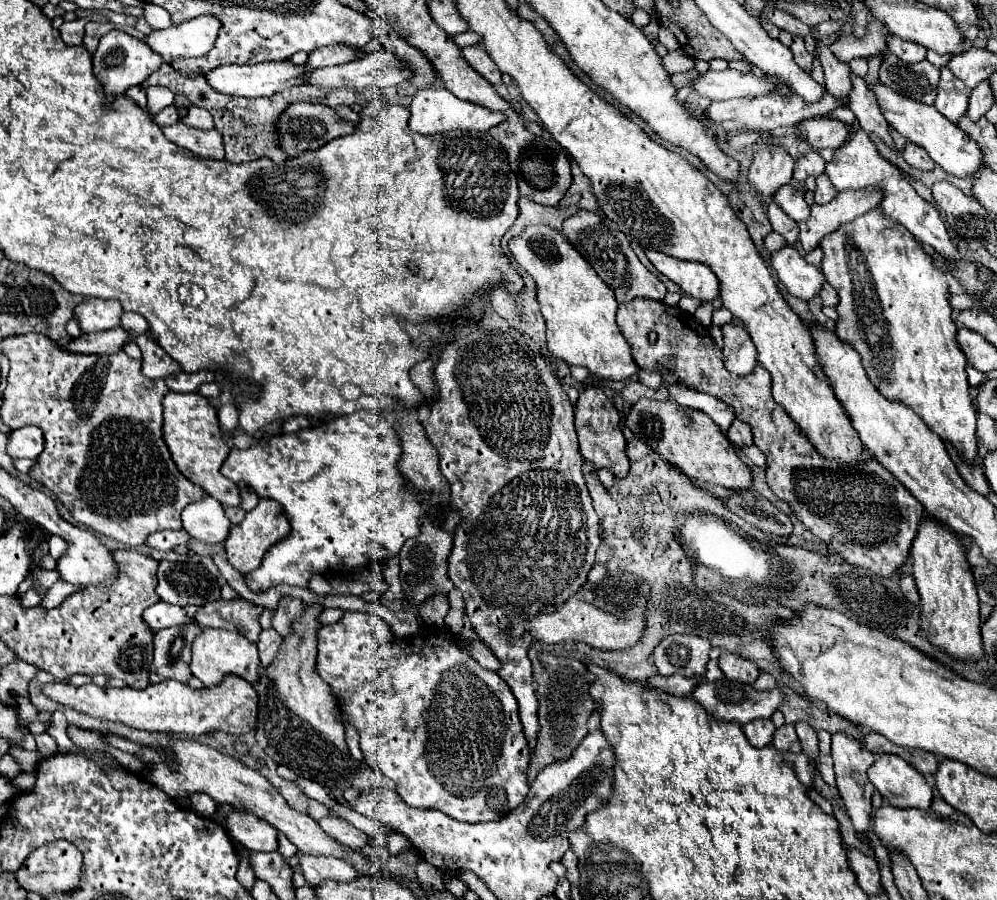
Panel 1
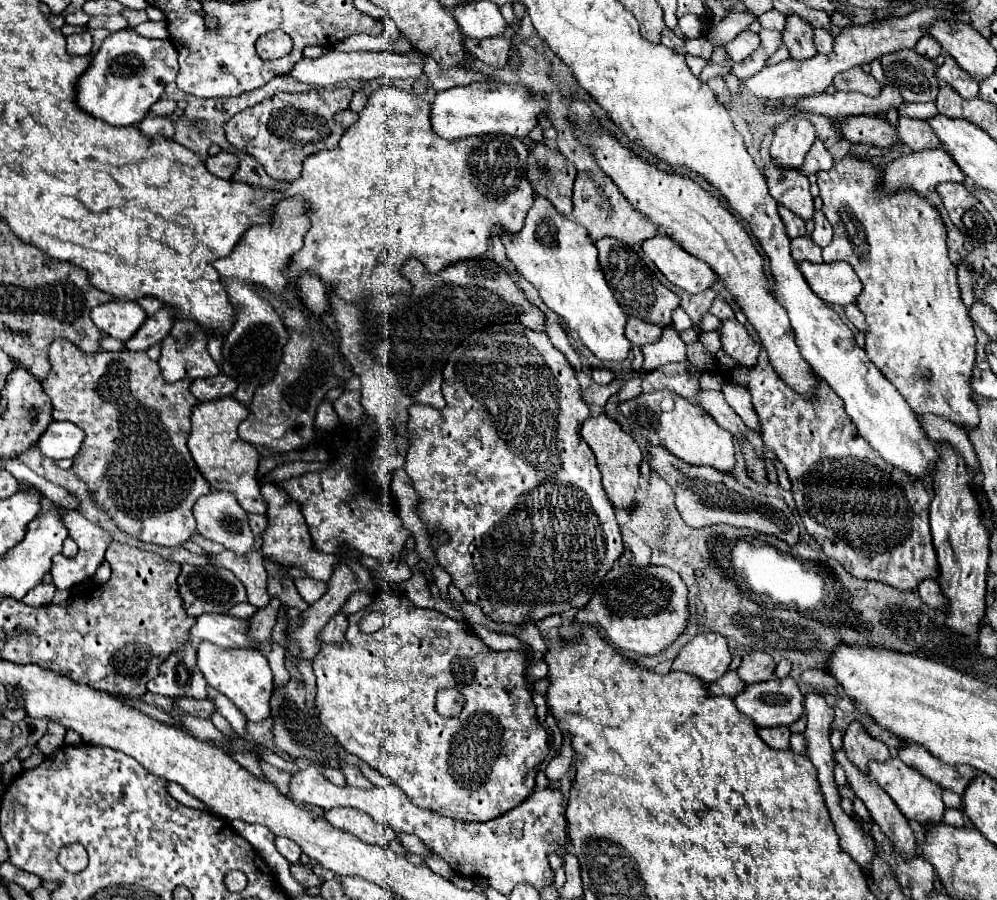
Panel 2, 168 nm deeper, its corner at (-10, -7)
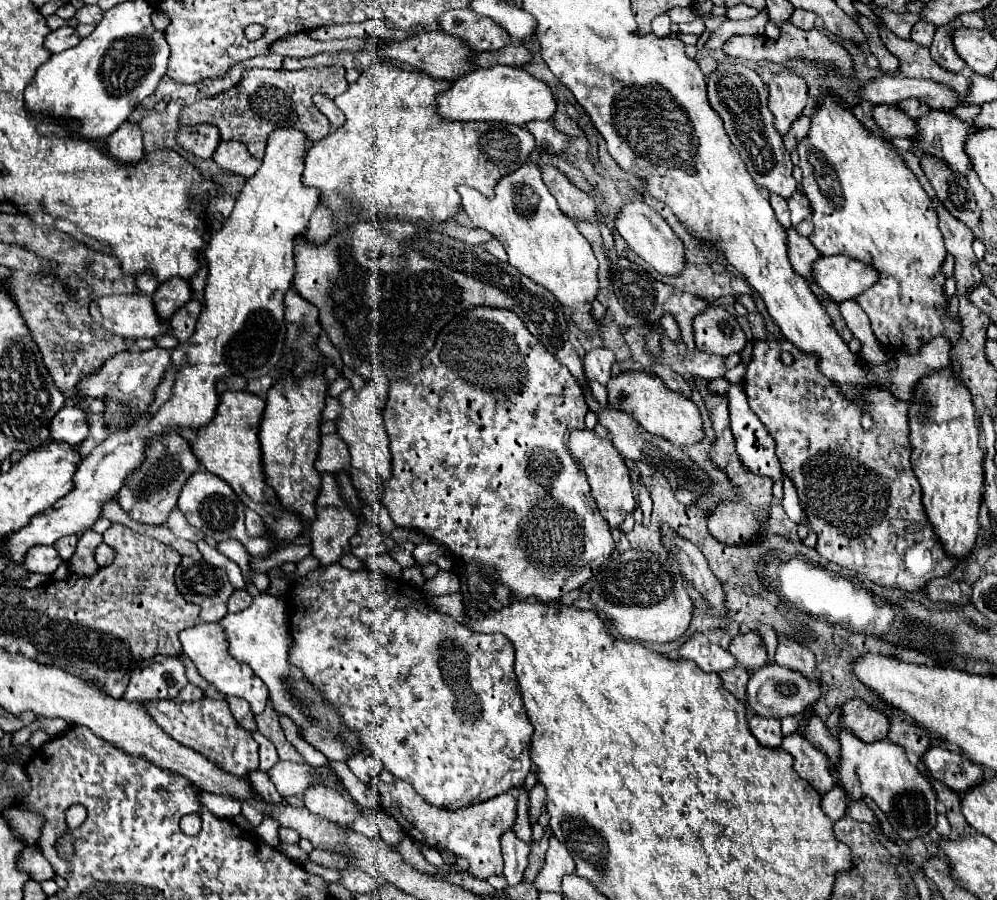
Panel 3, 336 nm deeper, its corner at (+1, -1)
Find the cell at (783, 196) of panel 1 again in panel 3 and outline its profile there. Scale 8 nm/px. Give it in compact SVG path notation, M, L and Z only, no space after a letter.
M719 62L717 70L707 78L707 92L709 104L723 118L725 130L745 160L755 184L783 198L791 198L797 190L797 182L793 178L793 162L783 146L783 138L773 126L773 114L769 114L767 108L767 90L763 80L743 62Z

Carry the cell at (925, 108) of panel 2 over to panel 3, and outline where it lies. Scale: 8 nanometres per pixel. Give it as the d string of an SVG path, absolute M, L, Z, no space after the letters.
M977 105L972 106L959 106L952 109L952 112L960 119L969 122L970 124L973 123L973 120L979 115L981 112L981 107Z

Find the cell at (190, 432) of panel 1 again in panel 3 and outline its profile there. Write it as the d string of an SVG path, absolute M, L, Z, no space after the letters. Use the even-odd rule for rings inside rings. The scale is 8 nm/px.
M245 390L223 392L219 396L219 406L215 410L213 420L207 426L197 428L195 438L189 442L189 446L191 446L191 452L197 456L197 460L203 464L203 468L219 476L221 480L225 480L235 490L235 494L245 502L245 506L255 510L261 518L271 518L273 522L277 520L277 532L269 528L269 538L279 540L279 542L289 542L301 534L303 526L297 516L291 516L289 512L283 512L277 506L277 498L273 490L269 490L269 486L265 486L263 482L261 448L259 448L259 438L257 438L263 408L265 408L263 398L253 396ZM273 508L275 508L275 516L271 516Z

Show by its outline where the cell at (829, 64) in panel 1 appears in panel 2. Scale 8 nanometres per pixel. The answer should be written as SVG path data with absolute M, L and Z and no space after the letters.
M820 28L814 30L814 44L816 44L816 50L820 54L832 52L832 42L834 42L834 38L832 38L832 34L828 30L820 30Z

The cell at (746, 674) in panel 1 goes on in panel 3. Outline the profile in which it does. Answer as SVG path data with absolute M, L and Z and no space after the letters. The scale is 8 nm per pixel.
M753 632L735 636L729 646L729 652L735 656L737 664L749 672L767 664L767 650L763 638Z

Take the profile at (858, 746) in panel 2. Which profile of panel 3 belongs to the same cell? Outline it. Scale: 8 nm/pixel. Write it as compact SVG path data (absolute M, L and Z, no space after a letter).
M857 698L841 706L839 726L845 730L851 730L865 744L883 740L889 732L887 716L869 708L863 700L857 700Z

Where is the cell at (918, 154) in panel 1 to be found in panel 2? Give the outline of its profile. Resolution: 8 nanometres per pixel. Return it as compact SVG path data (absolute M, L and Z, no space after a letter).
M900 116L898 118L898 134L910 150L940 146L940 140L936 140L936 134L932 132L932 128L928 128L926 120Z

